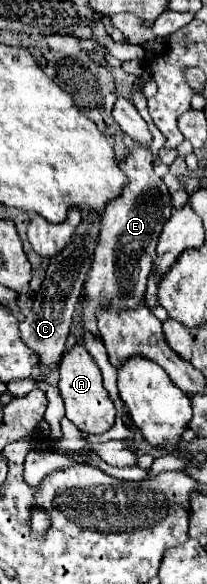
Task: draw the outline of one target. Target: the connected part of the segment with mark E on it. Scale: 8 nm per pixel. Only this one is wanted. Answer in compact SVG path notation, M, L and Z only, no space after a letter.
M134 147L128 157L120 161L120 169L128 175L128 185L122 195L106 205L102 215L102 229L98 233L98 243L92 257L92 267L84 283L82 297L86 301L80 319L82 327L98 337L96 311L102 307L116 307L118 311L136 309L146 293L148 275L154 263L154 249L162 233L164 223L170 219L172 203L168 187L160 177L156 177L152 167L152 153L144 147Z

